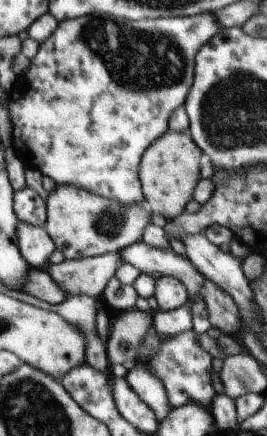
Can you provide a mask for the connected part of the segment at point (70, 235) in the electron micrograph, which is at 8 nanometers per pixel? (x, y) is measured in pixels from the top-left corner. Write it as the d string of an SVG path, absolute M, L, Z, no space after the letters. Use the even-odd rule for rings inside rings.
M72 184L56 185L47 196L47 211L48 220L44 227L68 260L86 260L126 249L128 245L140 242L145 226L152 224L151 211L145 202L122 206Z

